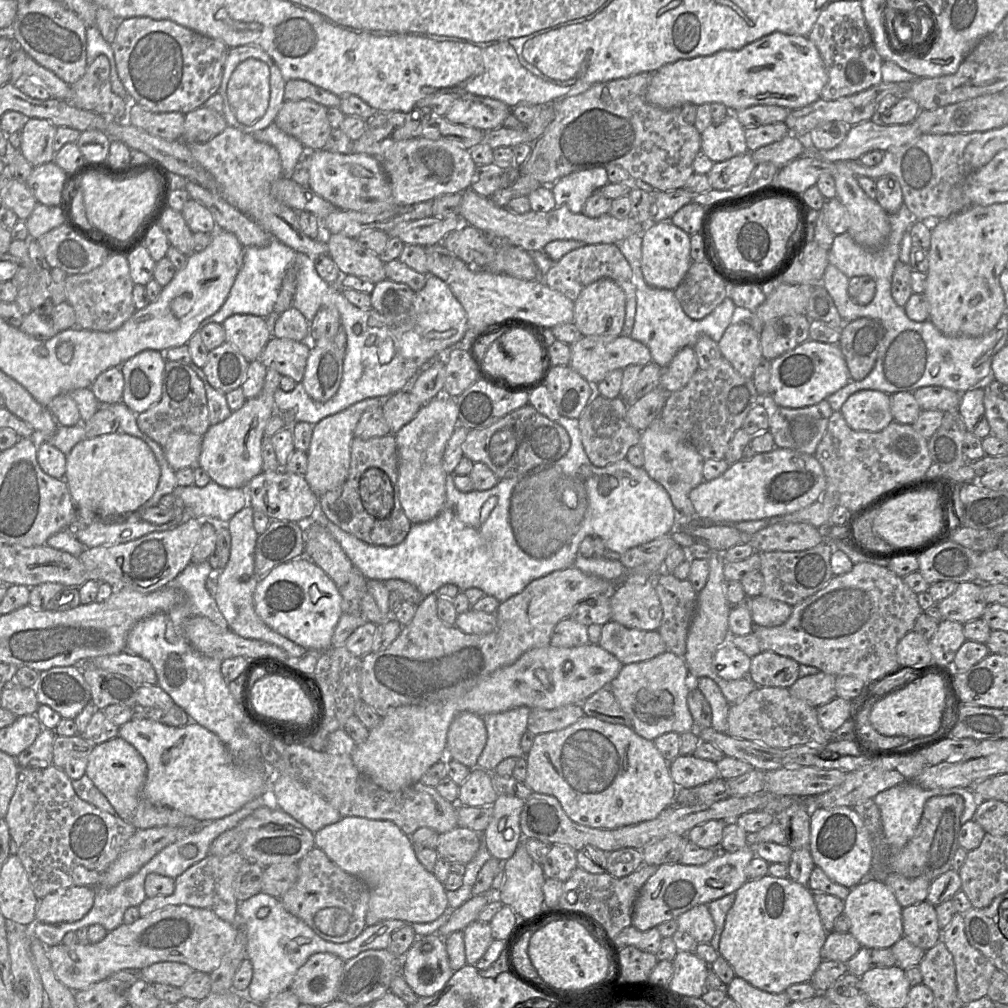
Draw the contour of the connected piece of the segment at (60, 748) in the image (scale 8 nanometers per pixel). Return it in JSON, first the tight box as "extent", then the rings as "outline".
{"extent":[53,735,94,780],"outline":[[[56,735],[53,742],[53,765],[64,771],[71,780],[78,780],[86,774],[88,758],[94,746],[80,735]]]}

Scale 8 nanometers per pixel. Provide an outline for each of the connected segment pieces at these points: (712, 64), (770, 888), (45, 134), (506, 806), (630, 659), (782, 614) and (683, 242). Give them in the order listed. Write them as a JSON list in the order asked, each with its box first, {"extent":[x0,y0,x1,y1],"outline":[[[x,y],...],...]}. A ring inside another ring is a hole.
[{"extent":[646,32,828,111],"outline":[[[773,32],[749,43],[739,50],[720,50],[712,55],[680,59],[654,71],[647,87],[646,100],[658,107],[681,108],[685,103],[697,105],[722,103],[730,111],[738,111],[754,105],[777,105],[796,110],[812,104],[820,98],[828,81],[822,57],[807,36]]]},{"extent":[718,875,827,993],"outline":[[[767,875],[747,880],[737,890],[734,905],[726,916],[718,954],[731,965],[735,976],[762,991],[783,993],[793,984],[811,981],[822,962],[821,949],[827,934],[814,901],[814,893],[807,886],[794,882],[789,877],[775,878]]]},{"extent":[19,118,56,168],"outline":[[[37,118],[28,119],[24,125],[19,151],[33,168],[54,160],[56,128],[49,121]]]},{"extent":[481,795,525,862],"outline":[[[499,795],[493,803],[493,817],[481,834],[482,841],[492,857],[505,862],[522,841],[520,814],[525,800],[515,796]]]},{"extent":[598,620,667,665],"outline":[[[613,620],[602,625],[598,645],[623,665],[650,660],[667,651],[658,630],[631,629]]]},{"extent":[748,595,793,626],"outline":[[[762,595],[748,598],[748,606],[755,626],[780,626],[789,619],[793,611],[791,605]]]},{"extent":[641,221,692,290],"outline":[[[669,221],[648,224],[641,234],[641,271],[645,282],[652,287],[674,290],[685,276],[692,259],[690,236]]]}]

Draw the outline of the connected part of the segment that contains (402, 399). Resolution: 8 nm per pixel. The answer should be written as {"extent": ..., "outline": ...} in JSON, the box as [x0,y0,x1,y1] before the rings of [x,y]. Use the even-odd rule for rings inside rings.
{"extent":[382,391,421,435],"outline":[[[399,391],[389,396],[382,410],[390,434],[395,435],[404,425],[409,423],[421,406],[412,400],[410,392]]]}

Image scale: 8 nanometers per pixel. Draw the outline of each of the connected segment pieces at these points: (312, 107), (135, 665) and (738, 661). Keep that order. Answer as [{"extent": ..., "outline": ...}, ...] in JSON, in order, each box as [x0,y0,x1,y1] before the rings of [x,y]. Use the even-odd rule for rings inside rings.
[{"extent":[274,99,332,151],"outline":[[[310,99],[284,101],[274,122],[297,138],[307,151],[325,149],[332,131],[327,107]]]},{"extent":[88,651,158,685],"outline":[[[128,651],[97,657],[88,663],[93,663],[100,669],[121,674],[137,685],[156,685],[158,682],[151,663]]]},{"extent":[713,640,751,681],"outline":[[[728,640],[728,642],[717,649],[713,662],[719,677],[733,681],[748,677],[751,659]]]}]

